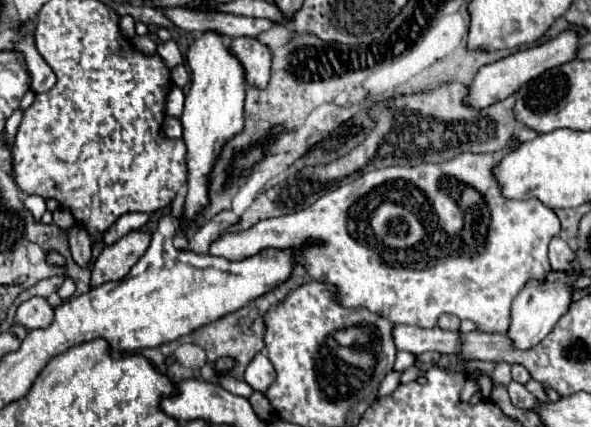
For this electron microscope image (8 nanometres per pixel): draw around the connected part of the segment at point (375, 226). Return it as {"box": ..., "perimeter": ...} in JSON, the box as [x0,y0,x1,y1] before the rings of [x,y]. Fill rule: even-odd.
{"box":[209,136,561,334],"perimeter":[[[511,136],[503,150],[491,154],[463,152],[439,164],[423,162],[419,166],[387,166],[365,172],[353,182],[327,192],[307,210],[261,220],[245,232],[223,234],[223,238],[211,244],[209,252],[227,260],[243,260],[267,248],[293,248],[297,250],[295,258],[303,260],[307,274],[315,282],[335,288],[337,302],[343,308],[365,308],[393,324],[419,328],[433,328],[437,318],[447,312],[459,320],[475,322],[479,332],[503,334],[509,326],[511,302],[519,290],[531,278],[543,280],[551,272],[547,242],[561,230],[557,214],[537,198],[503,198],[493,168],[515,146],[519,142]],[[305,242],[311,242],[311,246],[303,248]]]}

